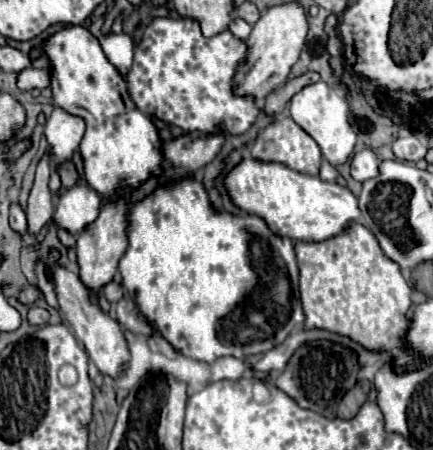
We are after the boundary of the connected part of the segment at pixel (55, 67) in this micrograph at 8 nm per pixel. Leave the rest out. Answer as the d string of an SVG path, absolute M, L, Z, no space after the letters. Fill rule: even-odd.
M64 26L64 28L60 28L58 32L54 32L52 36L48 36L46 40L42 40L40 48L42 48L42 52L46 54L48 62L52 62L52 66L50 66L50 74L52 74L52 76L50 76L50 82L52 82L52 86L50 86L50 88L52 88L52 94L54 94L54 104L58 104L60 108L66 108L66 112L70 112L70 114L74 114L74 116L82 116L82 118L86 120L86 124L88 124L86 134L84 134L82 144L80 144L80 154L82 154L82 158L84 158L84 170L86 170L86 180L88 180L88 184L90 184L100 196L112 198L112 194L118 192L118 186L136 188L138 184L142 184L142 180L148 180L150 176L162 172L162 168L160 168L160 162L162 162L162 152L160 152L162 140L160 140L160 136L158 136L158 132L156 132L156 126L152 124L152 120L150 120L146 114L142 114L142 112L130 102L130 98L128 98L128 94L126 94L124 78L122 78L122 76L118 74L118 70L108 62L106 54L104 54L102 48L100 48L100 42L96 40L96 36L92 36L90 30L84 28L84 26Z

